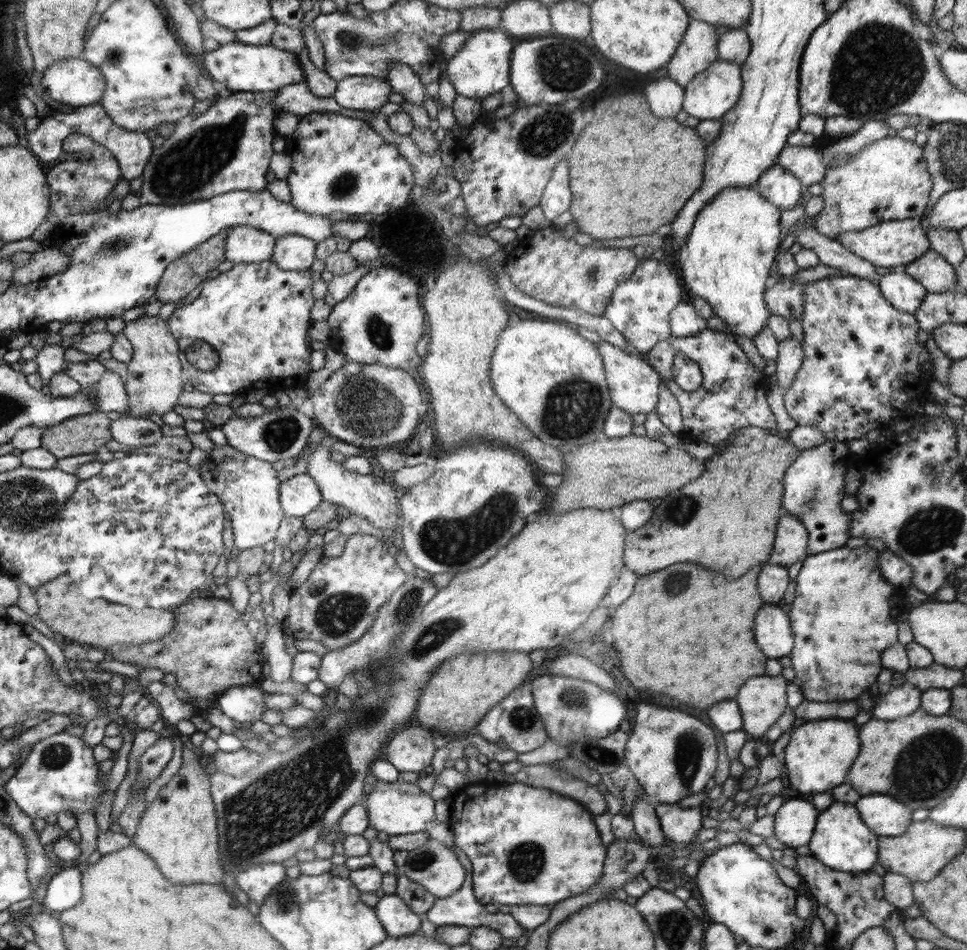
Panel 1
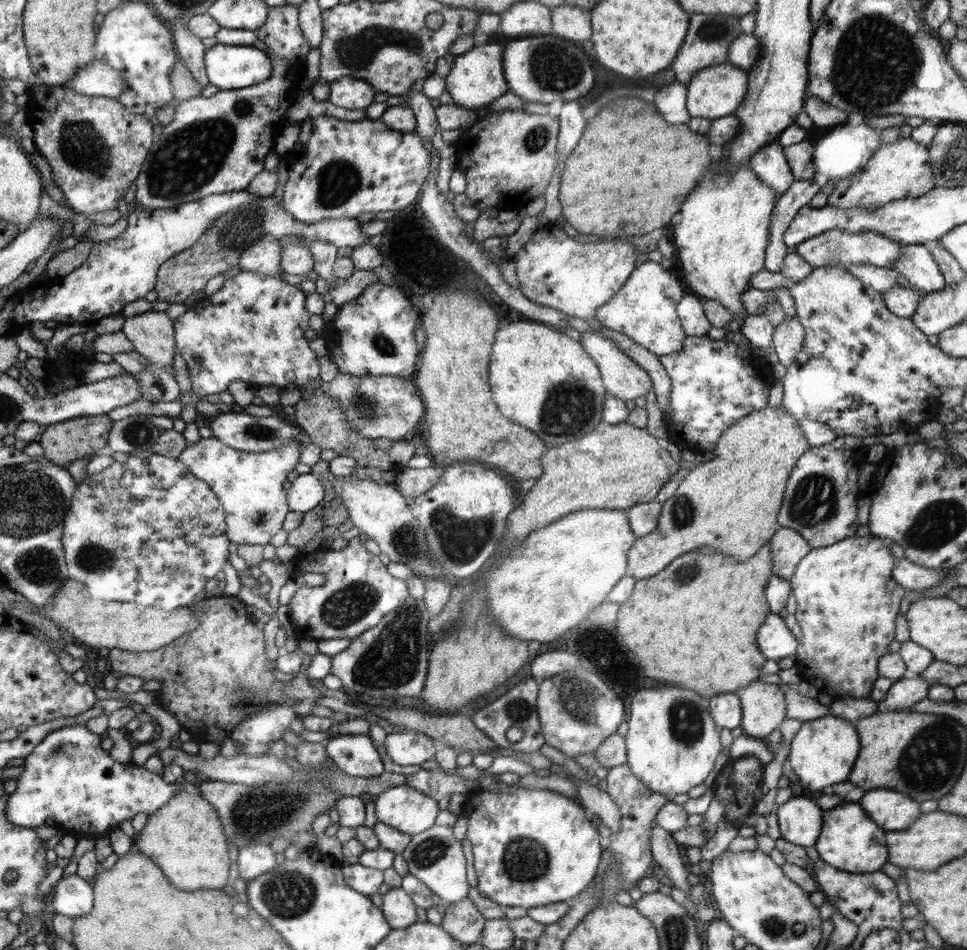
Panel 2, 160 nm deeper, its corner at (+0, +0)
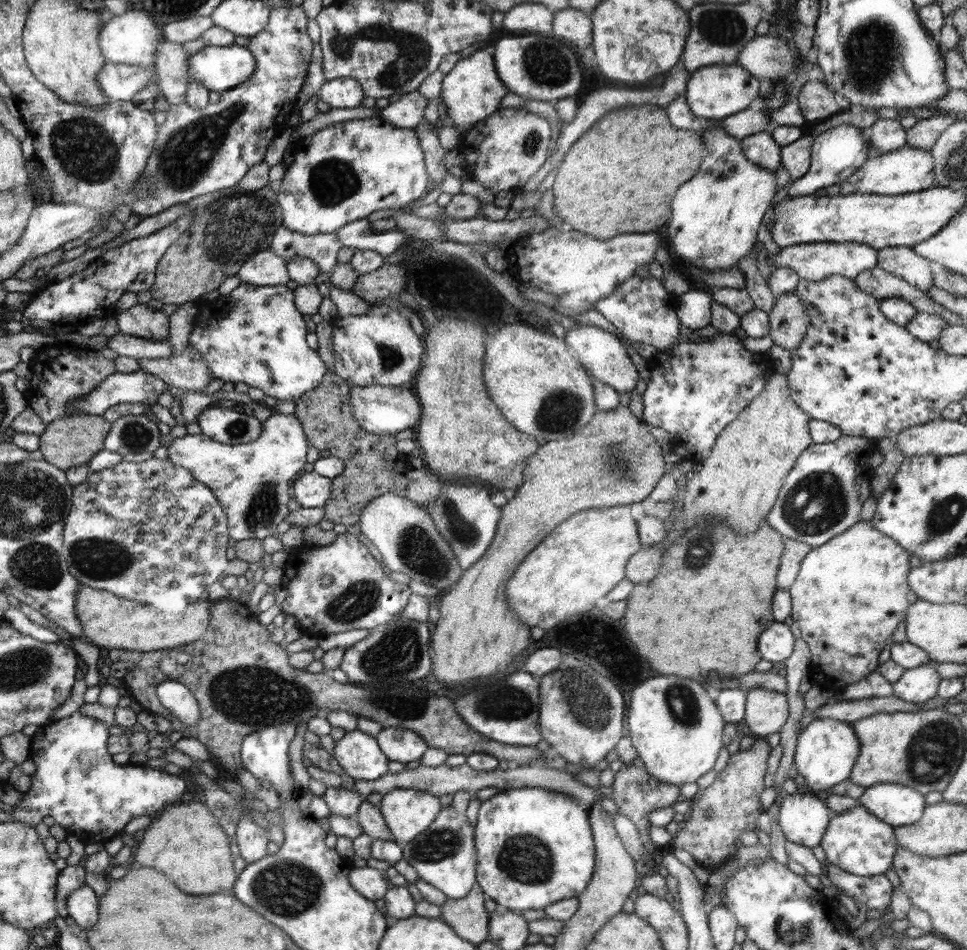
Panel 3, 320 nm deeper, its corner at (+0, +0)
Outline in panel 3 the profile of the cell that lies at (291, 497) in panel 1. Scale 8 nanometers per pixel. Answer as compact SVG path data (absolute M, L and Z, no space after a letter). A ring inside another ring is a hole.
M307 472L294 482L294 500L302 508L323 508L332 498L332 479Z

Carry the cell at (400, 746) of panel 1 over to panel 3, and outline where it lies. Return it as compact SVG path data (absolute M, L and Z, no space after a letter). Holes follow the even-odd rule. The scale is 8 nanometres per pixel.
M383 728L379 734L376 734L376 740L390 762L404 765L420 761L420 757L429 749L429 744L416 732L402 728Z

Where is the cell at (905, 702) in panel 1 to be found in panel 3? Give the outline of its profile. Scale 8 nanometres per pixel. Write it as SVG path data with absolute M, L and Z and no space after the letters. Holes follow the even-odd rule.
M932 661L915 669L906 669L906 672L893 682L893 694L910 703L926 703L935 698L941 681L936 665L937 663Z

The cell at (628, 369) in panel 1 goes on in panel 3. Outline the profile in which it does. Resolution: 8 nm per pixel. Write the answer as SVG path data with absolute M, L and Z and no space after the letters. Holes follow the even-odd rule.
M578 323L566 331L563 338L591 376L594 375L618 392L631 392L635 388L639 372L630 360L626 346L616 335L600 327Z

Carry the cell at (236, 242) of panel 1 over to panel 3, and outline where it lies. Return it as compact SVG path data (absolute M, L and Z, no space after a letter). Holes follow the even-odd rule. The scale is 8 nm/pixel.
M267 249L258 252L237 274L242 282L254 286L286 285L290 281L287 262Z

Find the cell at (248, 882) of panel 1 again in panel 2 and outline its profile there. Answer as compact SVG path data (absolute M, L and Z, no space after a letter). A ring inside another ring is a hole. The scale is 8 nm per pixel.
M252 842L238 851L238 870L243 880L252 881L253 878L260 877L262 873L273 869L276 865L275 852L272 847L266 844Z

